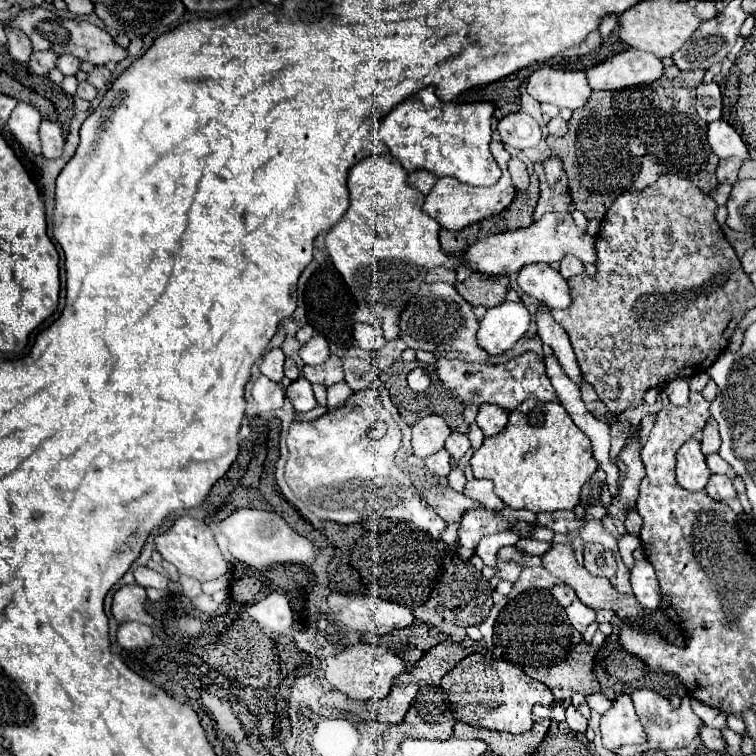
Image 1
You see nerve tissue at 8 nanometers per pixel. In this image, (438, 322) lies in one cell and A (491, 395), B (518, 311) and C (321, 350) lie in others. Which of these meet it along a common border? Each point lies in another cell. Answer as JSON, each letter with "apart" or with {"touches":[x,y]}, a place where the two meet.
{"A":{"touches":[461,359]},"B":{"touches":[478,341]},"C":"apart"}

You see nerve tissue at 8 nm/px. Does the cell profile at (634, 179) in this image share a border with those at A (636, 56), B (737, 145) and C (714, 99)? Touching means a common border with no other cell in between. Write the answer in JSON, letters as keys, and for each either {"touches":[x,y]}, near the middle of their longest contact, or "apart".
{"A":{"touches":[629,86]},"B":{"touches":[708,143]},"C":{"touches":[695,106]}}

